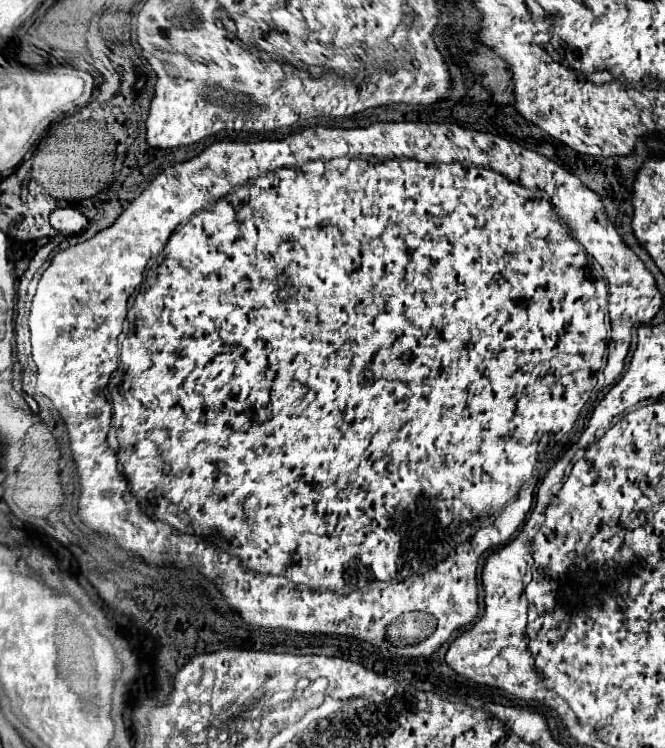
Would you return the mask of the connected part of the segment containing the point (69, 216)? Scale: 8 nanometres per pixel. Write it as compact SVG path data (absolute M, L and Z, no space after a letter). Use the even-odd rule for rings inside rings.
M65 207L65 209L55 209L53 213L51 213L51 225L57 229L57 231L61 231L61 233L65 233L65 235L75 235L75 233L79 233L85 225L87 225L87 217L79 211L79 209L75 209L75 207Z

